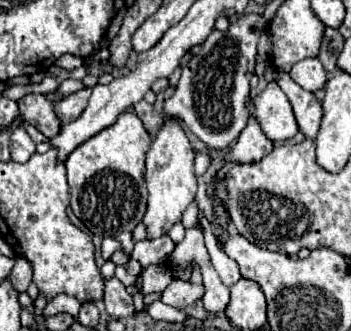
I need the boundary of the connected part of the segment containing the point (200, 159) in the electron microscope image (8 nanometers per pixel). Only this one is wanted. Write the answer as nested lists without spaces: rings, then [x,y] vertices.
[[[195,150],[195,174],[197,176],[205,174],[205,170],[209,168],[209,164],[211,164],[211,156],[205,154],[205,152],[197,152]]]

